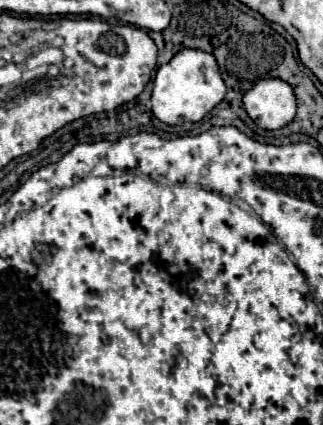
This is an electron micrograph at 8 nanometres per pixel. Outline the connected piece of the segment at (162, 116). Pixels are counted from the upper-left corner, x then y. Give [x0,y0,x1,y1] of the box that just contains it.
[152,48,226,124]

